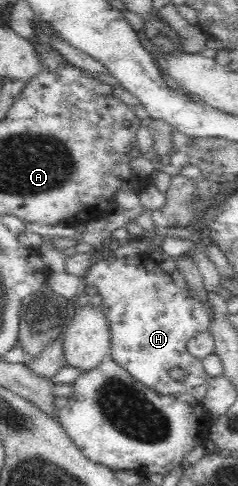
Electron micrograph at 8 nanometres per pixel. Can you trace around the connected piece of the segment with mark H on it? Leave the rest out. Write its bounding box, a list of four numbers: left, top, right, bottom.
[82,254,211,395]

